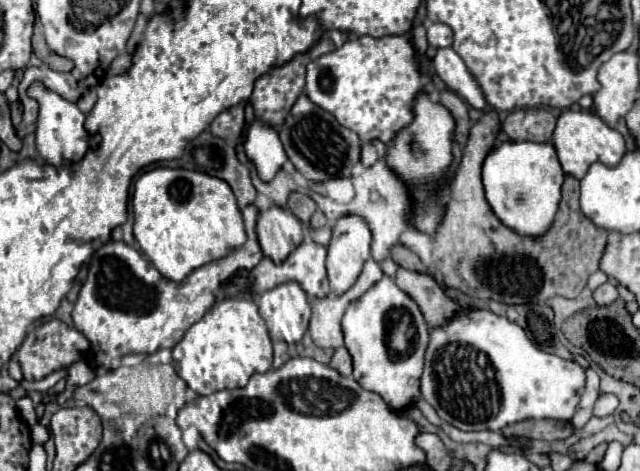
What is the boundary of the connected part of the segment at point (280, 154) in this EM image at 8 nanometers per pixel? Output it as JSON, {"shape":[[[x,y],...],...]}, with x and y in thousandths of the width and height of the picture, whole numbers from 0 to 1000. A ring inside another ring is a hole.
{"shape":[[[397,255],[381,289],[381,323],[400,352],[409,386],[422,386],[447,344],[447,323],[431,272],[409,255]]]}

